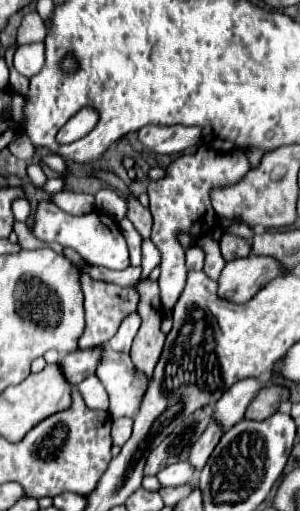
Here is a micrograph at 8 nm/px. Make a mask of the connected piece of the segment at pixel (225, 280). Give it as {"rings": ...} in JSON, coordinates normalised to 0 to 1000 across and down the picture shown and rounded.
{"rings":[[[833,497],[827,505],[800,505],[747,521],[727,548],[727,579],[760,591],[813,595],[933,536],[940,528],[913,505]]]}

